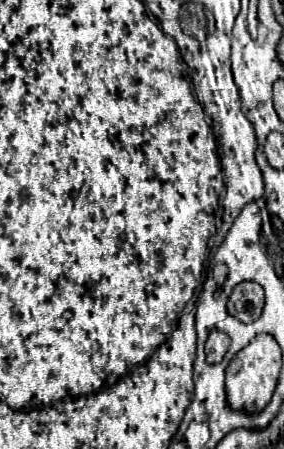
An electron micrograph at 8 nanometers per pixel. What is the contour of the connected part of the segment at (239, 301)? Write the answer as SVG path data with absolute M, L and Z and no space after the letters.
M243 281L233 289L227 303L227 313L243 323L251 323L259 319L263 311L263 303L265 303L263 287L253 281Z

